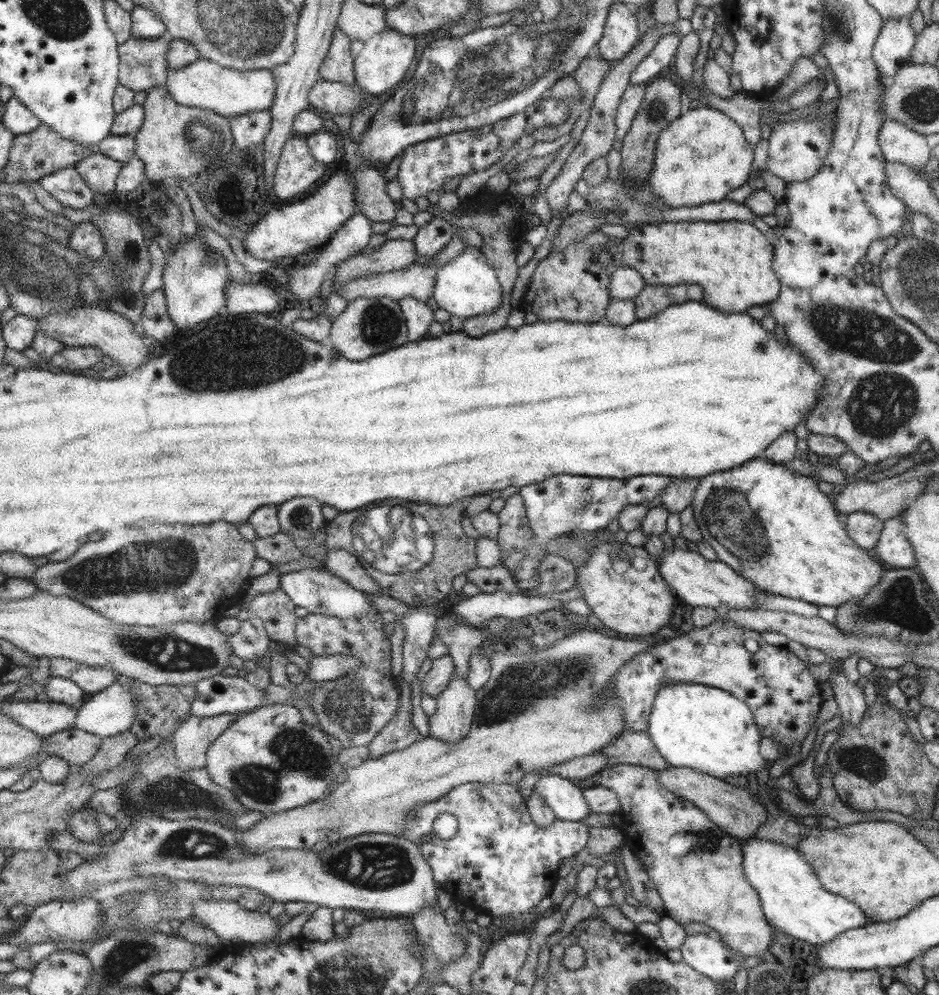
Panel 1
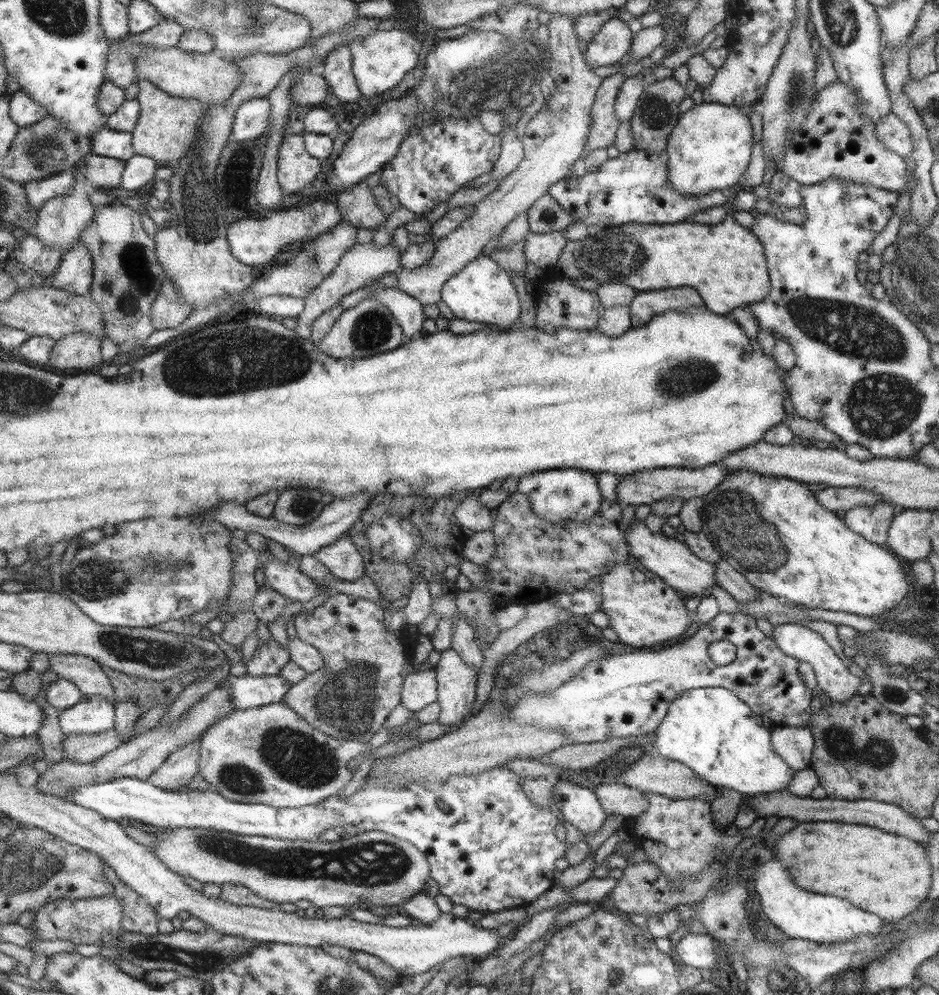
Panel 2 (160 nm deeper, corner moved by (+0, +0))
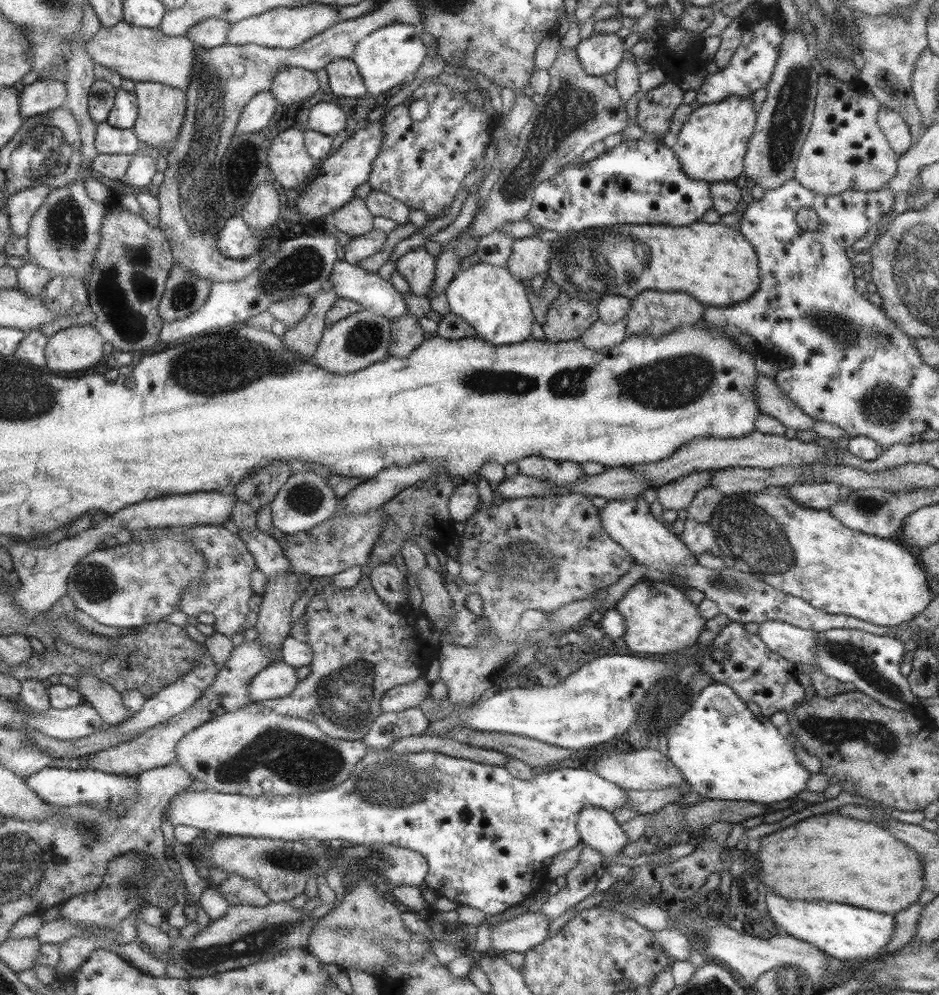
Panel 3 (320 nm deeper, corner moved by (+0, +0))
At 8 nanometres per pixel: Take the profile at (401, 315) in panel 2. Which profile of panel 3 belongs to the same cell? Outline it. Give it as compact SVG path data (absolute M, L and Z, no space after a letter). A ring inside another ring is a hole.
M345 260L335 261L331 267L328 286L333 289L336 298L356 302L361 309L389 320L408 314L402 294L377 273L368 273L358 264L352 265Z

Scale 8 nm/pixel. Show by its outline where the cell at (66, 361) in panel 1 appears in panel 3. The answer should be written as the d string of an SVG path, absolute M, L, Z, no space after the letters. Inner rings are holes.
M93 323L72 325L50 337L46 366L53 370L85 370L103 358L106 338Z

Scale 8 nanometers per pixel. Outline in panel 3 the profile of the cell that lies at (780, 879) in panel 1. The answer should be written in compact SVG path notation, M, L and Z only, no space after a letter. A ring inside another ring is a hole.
M769 892L765 894L765 904L772 922L779 925L787 935L811 943L811 946L818 947L827 956L840 961L856 958L866 960L882 954L896 930L894 915L865 907L855 908L833 902L789 902Z

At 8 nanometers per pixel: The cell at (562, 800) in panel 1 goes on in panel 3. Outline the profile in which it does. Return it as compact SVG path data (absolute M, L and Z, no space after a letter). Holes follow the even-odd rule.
M584 806L576 820L576 826L581 834L581 843L596 850L604 860L621 856L621 850L628 844L627 835L613 815L596 806Z

